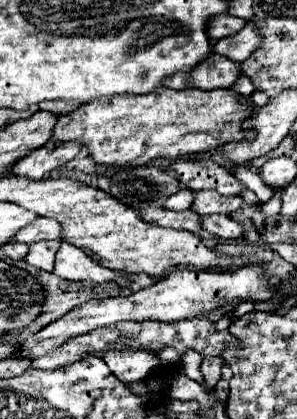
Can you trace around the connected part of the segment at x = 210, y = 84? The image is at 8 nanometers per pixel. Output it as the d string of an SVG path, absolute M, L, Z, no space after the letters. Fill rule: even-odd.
M212 53L208 55L208 59L204 63L200 63L200 67L194 67L188 75L188 85L190 87L198 87L198 89L226 89L232 87L236 77L240 75L240 65L218 55Z

